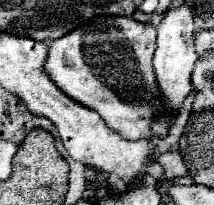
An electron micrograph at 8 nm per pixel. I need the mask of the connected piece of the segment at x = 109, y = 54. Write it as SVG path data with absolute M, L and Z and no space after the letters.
M96 16L94 20L78 26L74 32L52 40L46 60L46 74L66 92L70 98L96 110L120 136L128 140L148 138L156 144L158 152L176 150L178 138L190 116L190 104L194 92L186 98L182 112L176 116L166 138L158 138L150 132L150 122L158 114L162 102L158 100L158 86L154 84L152 56L156 50L156 28L152 24L136 22L134 18L120 16Z

